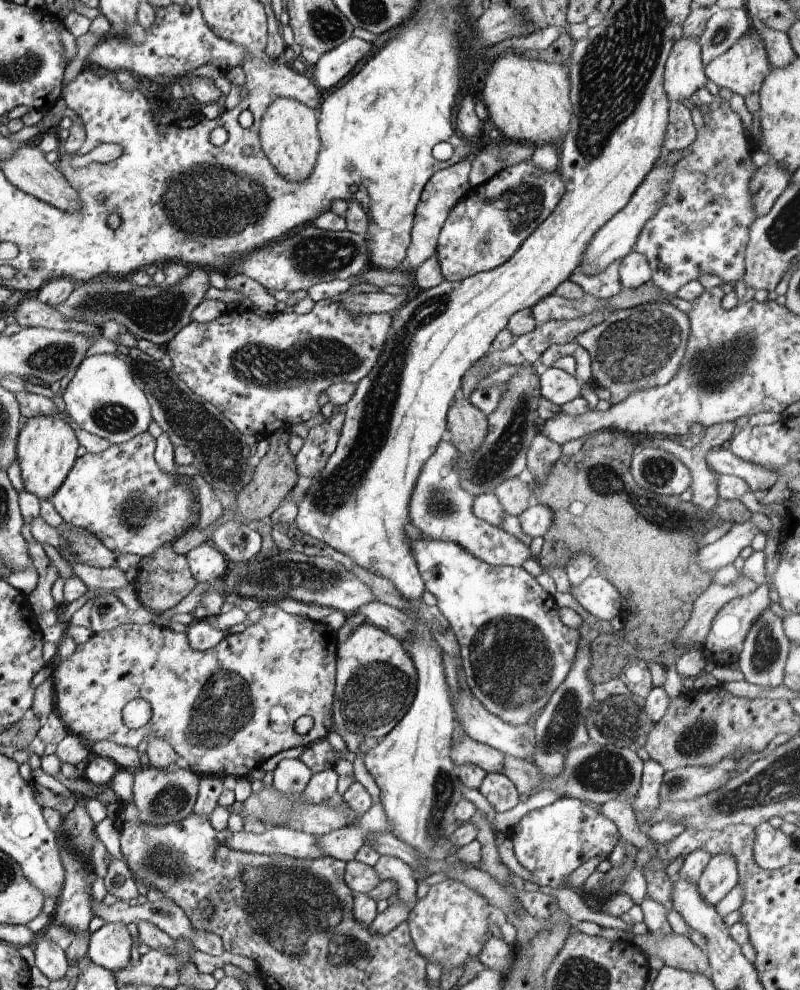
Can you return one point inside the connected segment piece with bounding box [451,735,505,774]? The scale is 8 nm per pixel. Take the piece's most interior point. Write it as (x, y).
(486, 758)

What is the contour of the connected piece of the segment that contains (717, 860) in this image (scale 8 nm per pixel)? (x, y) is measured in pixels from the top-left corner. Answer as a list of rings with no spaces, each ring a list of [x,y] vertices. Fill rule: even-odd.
[[[728,852],[714,856],[698,882],[700,898],[716,906],[739,882],[736,858]]]

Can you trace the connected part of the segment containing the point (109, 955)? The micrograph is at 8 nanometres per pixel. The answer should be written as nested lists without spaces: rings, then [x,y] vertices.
[[[122,922],[107,923],[91,934],[87,957],[97,966],[112,972],[131,964],[133,939]]]

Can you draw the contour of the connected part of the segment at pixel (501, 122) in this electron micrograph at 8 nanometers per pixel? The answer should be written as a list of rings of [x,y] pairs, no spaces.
[[[509,49],[492,60],[485,73],[482,98],[489,120],[510,141],[529,143],[536,147],[558,143],[566,137],[572,118],[571,83],[568,70],[556,62],[534,58],[536,52]]]

